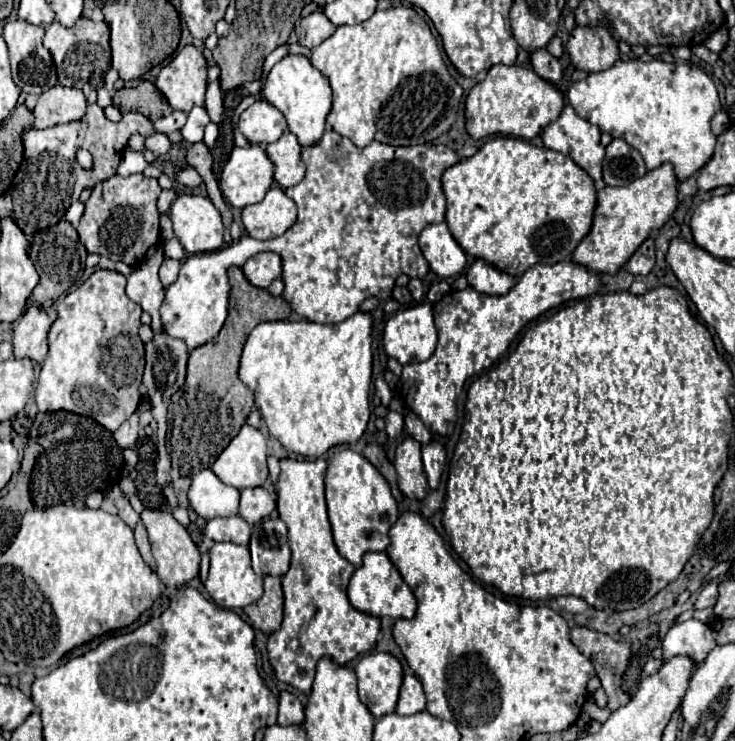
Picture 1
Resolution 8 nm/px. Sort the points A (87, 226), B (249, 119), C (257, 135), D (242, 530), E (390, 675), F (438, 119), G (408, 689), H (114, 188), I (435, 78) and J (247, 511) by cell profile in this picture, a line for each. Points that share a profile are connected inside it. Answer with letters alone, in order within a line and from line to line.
A H
B C
D
E
F I
G
J

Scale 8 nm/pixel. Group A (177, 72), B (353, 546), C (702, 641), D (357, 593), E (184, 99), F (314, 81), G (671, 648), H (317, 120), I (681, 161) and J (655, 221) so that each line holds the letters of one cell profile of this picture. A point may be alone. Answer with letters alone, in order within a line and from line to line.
A E
B
C G
D
F H
I
J

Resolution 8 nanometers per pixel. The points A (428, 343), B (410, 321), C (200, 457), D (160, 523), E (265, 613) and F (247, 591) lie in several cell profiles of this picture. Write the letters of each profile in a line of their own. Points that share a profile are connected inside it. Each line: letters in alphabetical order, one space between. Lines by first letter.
A B
C
D
E
F

